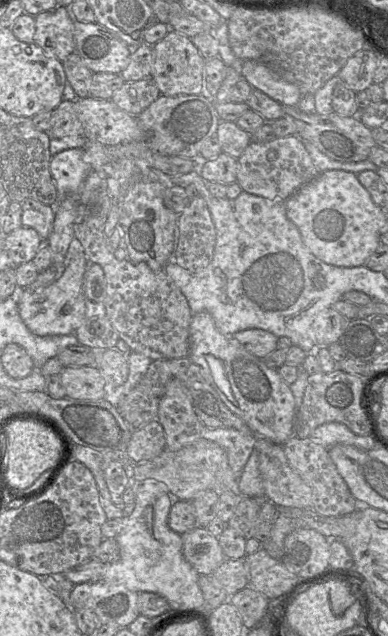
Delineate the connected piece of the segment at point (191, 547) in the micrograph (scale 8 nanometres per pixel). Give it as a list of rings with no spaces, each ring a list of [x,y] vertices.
[[[197,526],[182,535],[186,560],[200,575],[212,575],[226,559],[219,543],[206,527]]]

